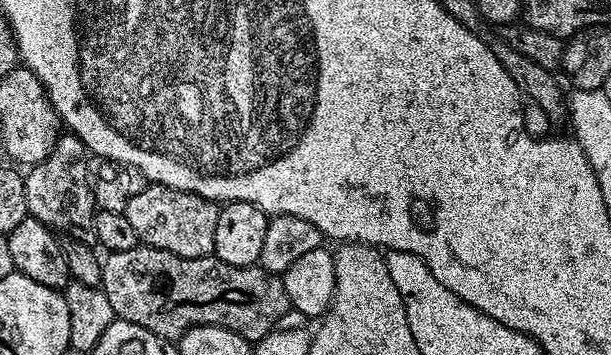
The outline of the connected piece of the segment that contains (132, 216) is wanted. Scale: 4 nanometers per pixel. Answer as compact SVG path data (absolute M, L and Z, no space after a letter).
M151 184L139 192L139 196L131 196L126 200L124 214L131 228L135 228L138 243L154 246L163 252L171 252L184 258L208 258L215 248L215 224L219 224L219 206L210 198L192 194L179 188Z

